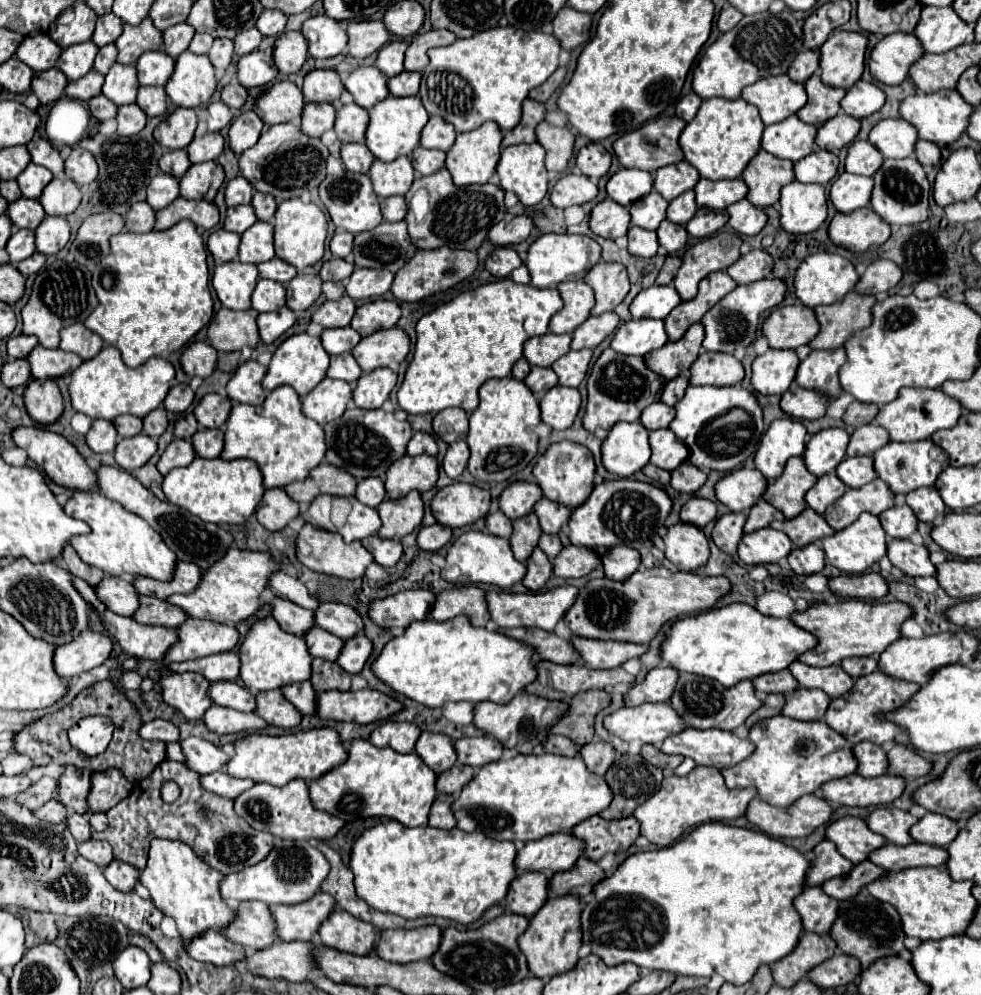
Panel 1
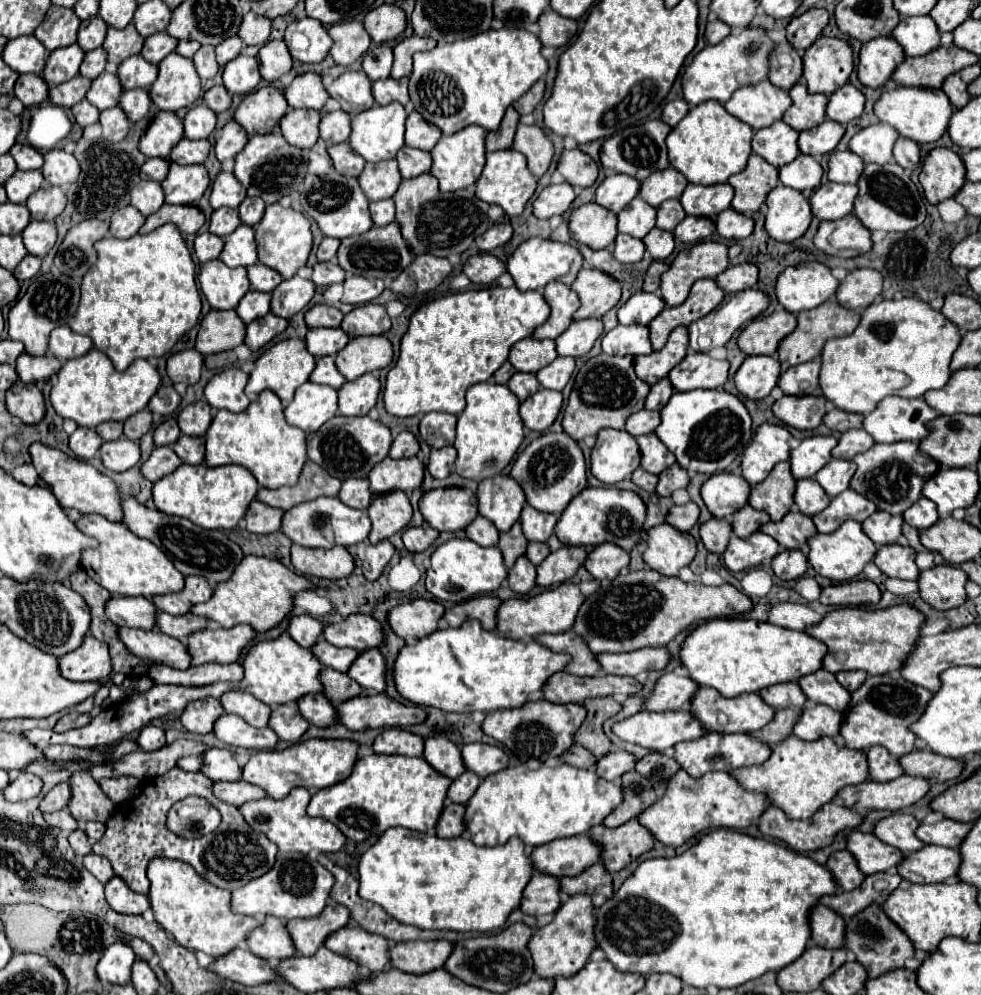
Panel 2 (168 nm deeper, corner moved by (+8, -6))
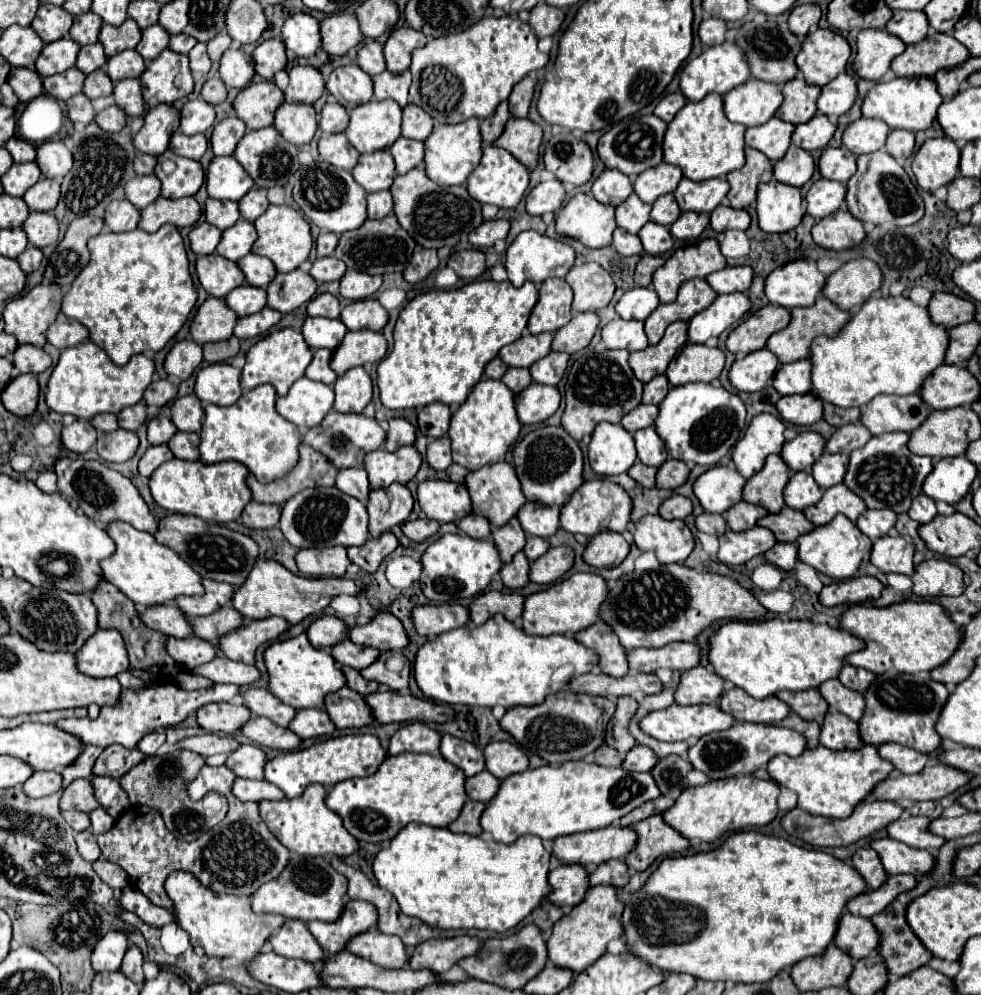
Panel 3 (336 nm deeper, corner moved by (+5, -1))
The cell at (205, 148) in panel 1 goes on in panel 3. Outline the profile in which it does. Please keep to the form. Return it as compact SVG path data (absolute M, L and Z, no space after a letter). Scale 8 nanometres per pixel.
M175 131L171 141L169 141L169 151L173 151L179 157L189 157L189 159L201 159L207 149L207 139L205 135L183 135L181 131Z

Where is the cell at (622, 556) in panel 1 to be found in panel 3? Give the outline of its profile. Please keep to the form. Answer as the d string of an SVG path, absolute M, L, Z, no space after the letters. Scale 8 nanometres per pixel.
M601 531L591 537L589 545L583 551L583 561L591 567L617 567L629 553L629 543L623 539L621 533Z

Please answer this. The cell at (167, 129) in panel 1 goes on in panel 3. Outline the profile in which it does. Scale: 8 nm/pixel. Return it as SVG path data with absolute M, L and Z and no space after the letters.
M155 105L143 117L143 127L133 133L137 151L159 157L167 151L169 137L179 129L179 111L173 105Z

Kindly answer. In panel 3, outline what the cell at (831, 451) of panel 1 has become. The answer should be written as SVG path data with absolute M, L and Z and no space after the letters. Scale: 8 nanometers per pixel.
M803 431L793 441L785 441L781 449L781 459L791 471L809 469L823 453L825 439L815 431Z

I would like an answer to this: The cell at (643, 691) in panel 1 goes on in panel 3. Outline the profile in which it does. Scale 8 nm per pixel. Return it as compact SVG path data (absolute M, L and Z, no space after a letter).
M705 667L689 669L681 675L681 683L675 691L675 703L679 705L697 705L697 703L719 703L725 693L725 679L709 673Z

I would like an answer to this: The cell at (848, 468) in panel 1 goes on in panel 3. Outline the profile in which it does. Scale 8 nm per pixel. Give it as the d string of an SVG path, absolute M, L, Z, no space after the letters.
M823 453L823 457L819 457L819 461L815 461L813 465L813 477L817 485L821 489L827 489L827 487L841 483L847 471L847 461L849 461L847 455Z

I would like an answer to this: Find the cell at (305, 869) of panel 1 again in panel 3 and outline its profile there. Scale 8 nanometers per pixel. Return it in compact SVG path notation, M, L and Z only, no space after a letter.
M291 855L285 871L261 885L257 893L253 893L253 911L255 913L279 913L287 919L299 921L327 921L333 923L341 917L347 903L347 877L341 875L327 863L323 857L301 857Z

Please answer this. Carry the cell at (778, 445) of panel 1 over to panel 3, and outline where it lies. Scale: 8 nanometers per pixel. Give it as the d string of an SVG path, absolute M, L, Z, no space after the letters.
M759 413L751 419L745 435L731 451L731 459L745 479L755 475L763 467L767 455L781 451L785 443L783 431L783 421L771 413Z

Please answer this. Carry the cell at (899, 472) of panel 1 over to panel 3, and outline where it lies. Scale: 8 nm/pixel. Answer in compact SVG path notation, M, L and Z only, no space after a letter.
M883 433L871 437L869 443L861 449L855 449L849 455L849 467L843 483L859 495L867 509L891 509L895 513L903 513L909 509L913 497L921 493L923 479L931 473L933 463L929 457L913 455L907 449L907 433Z

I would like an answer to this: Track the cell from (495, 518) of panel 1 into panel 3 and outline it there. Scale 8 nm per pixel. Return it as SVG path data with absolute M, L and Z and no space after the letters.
M473 513L465 515L463 521L457 523L457 527L473 539L489 539L491 537L491 525L481 515L473 515Z

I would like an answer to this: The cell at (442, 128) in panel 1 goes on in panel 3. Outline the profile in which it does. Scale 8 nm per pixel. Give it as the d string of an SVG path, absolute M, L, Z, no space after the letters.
M409 103L403 107L403 123L401 123L401 135L407 139L425 141L425 137L433 129L433 119L417 105Z

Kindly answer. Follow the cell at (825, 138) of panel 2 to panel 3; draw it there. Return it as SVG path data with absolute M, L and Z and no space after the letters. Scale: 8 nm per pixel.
M817 113L811 117L811 121L795 127L791 141L805 151L815 151L827 147L833 133L835 133L835 125L823 113Z

